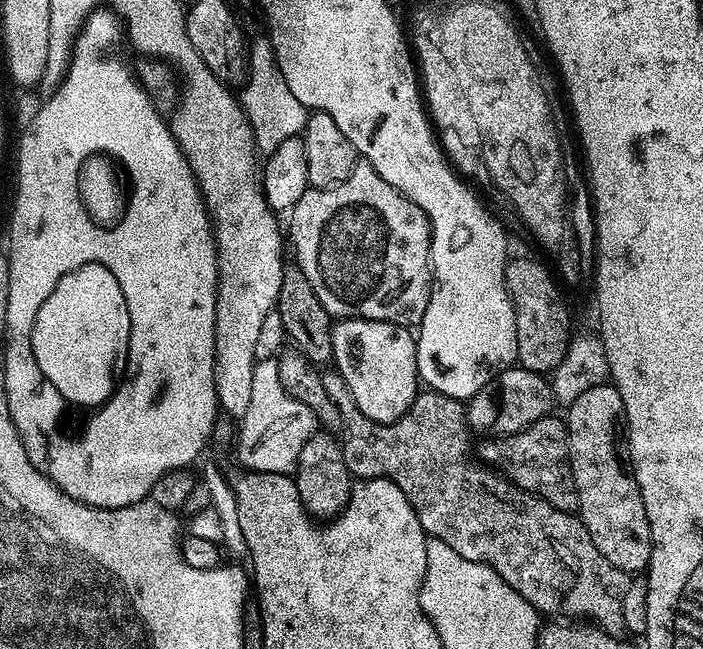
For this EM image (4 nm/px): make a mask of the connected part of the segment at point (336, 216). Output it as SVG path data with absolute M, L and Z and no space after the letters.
M357 159L350 178L346 178L340 184L334 184L330 188L310 186L302 194L302 198L298 198L298 202L290 209L288 218L286 232L290 237L291 251L292 248L296 251L295 263L302 270L302 274L306 274L306 278L310 278L310 286L314 290L314 294L318 294L318 302L322 302L322 306L326 308L331 317L385 320L405 326L419 325L422 314L426 314L426 306L432 293L432 227L428 224L427 214L413 200L406 198L394 186L390 186L390 182L386 182L386 178L382 178L382 174L378 174L378 170L374 170L374 166L370 166L367 160Z

